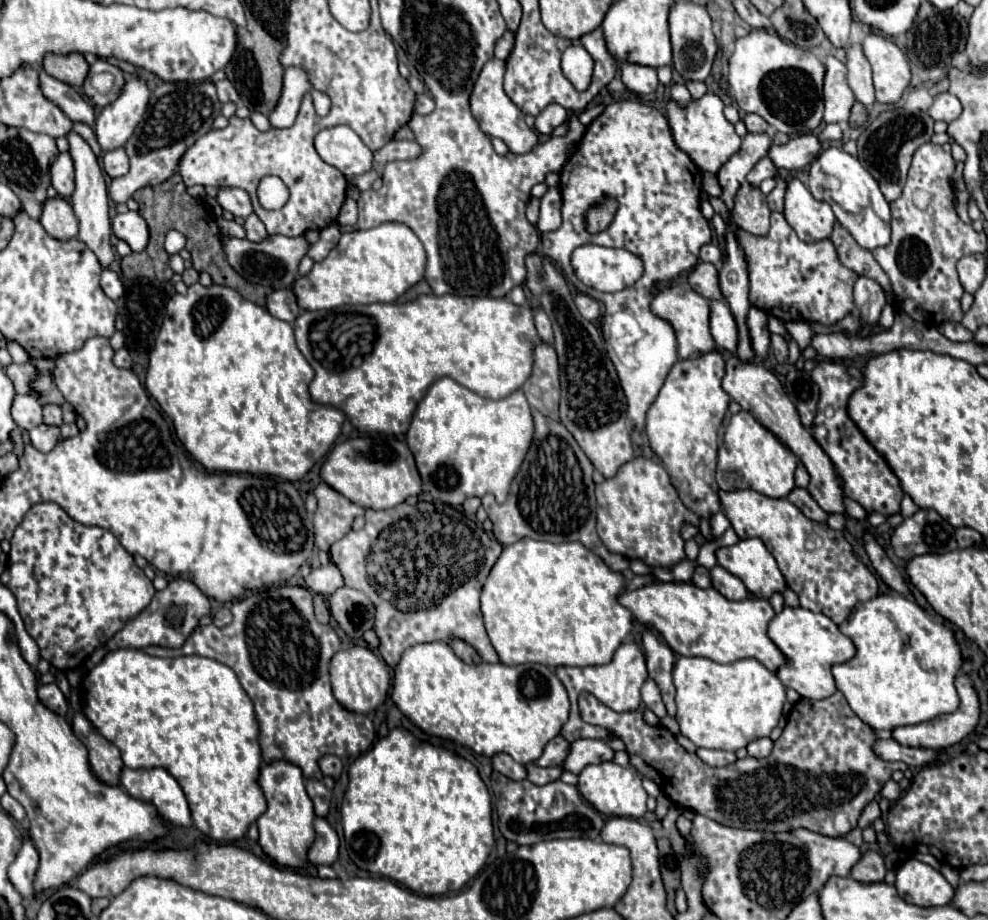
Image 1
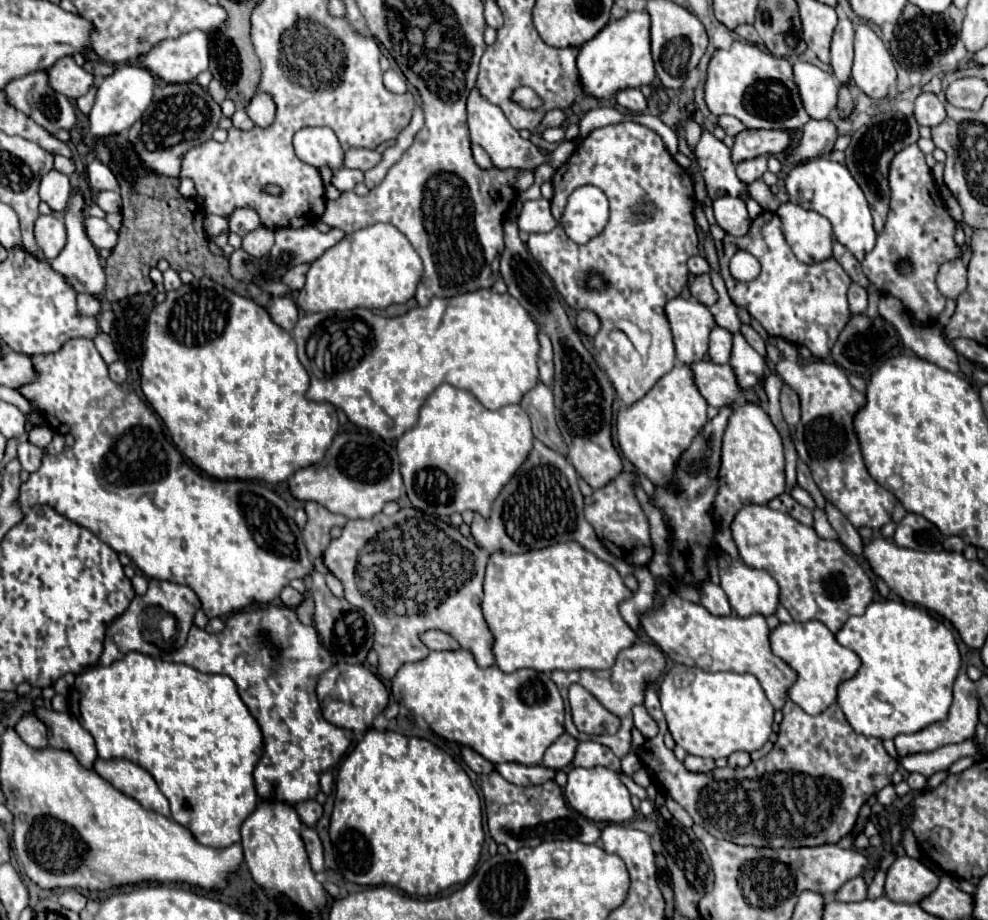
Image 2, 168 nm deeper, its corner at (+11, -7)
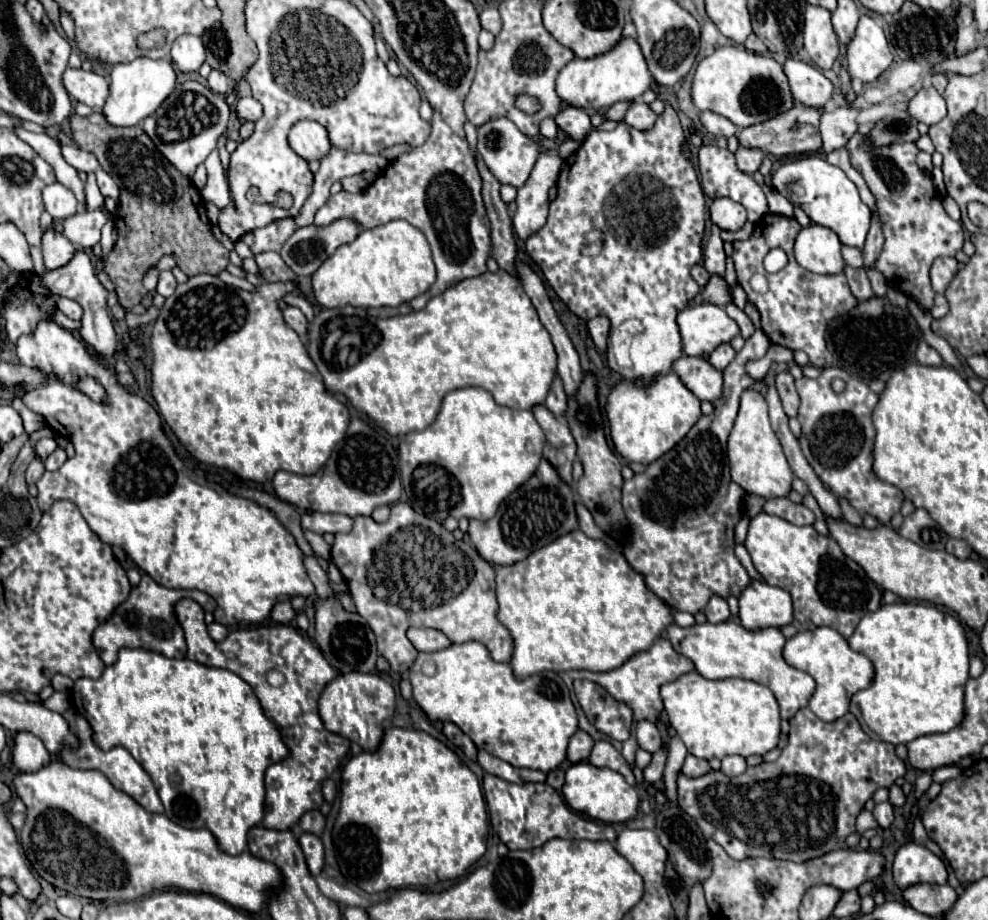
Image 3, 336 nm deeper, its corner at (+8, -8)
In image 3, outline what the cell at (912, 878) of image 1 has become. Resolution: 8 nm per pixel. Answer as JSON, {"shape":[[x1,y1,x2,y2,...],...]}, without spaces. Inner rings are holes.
{"shape":[[905,843,893,861,893,879,899,889,907,889,915,883,947,883,945,863,935,857,927,847,917,843]]}

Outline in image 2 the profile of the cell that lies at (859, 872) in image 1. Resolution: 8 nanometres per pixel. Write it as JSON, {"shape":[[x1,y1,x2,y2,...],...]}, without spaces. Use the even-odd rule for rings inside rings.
{"shape":[[862,876,848,880,834,896,834,900,838,902,860,902,866,898,866,884,862,880]]}

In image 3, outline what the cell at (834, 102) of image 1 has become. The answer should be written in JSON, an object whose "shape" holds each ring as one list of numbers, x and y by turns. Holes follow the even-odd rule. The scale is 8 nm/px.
{"shape":[[789,57,783,65,793,99,805,107,823,109,833,95,833,83,813,65]]}

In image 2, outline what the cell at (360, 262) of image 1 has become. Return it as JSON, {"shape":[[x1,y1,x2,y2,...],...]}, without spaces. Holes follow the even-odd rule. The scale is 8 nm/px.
{"shape":[[374,224,354,234,346,234,336,246,328,248,312,262,306,284,298,292,298,306,306,312,328,312,404,304,416,294,422,272,422,260,410,240,392,224]]}

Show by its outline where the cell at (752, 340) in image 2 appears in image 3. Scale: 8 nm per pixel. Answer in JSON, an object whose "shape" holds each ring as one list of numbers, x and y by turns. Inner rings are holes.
{"shape":[[727,303,727,305,725,305,725,311,727,311,727,315,739,325,739,329,741,329,741,337,743,337,743,339,749,339,749,337,753,335,753,331,755,331,751,319,749,319,739,307,735,307,733,303]]}

